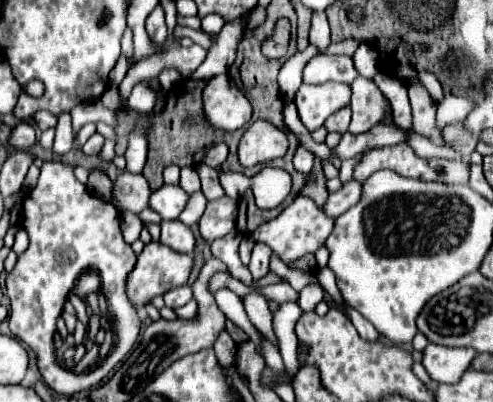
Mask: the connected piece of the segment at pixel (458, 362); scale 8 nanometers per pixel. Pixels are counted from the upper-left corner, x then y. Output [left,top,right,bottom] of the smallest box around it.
[422,344,476,384]

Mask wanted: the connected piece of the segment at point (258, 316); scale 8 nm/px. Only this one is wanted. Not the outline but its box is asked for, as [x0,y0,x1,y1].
[242,290,278,342]

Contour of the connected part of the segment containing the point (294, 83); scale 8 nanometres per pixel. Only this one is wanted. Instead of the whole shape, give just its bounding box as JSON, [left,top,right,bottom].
[278,44,316,100]

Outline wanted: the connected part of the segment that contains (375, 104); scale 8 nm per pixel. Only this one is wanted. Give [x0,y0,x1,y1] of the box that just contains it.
[348,78,390,134]

